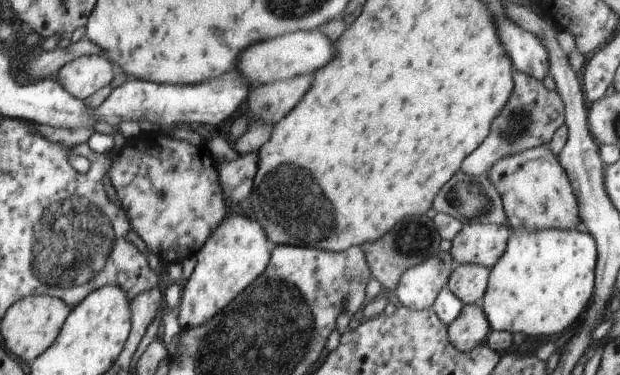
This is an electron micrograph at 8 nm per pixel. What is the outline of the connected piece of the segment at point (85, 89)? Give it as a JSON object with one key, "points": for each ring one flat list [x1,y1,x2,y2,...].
{"points":[[91,55,67,63,55,77,66,91,85,100,110,84,117,71,106,57]]}

